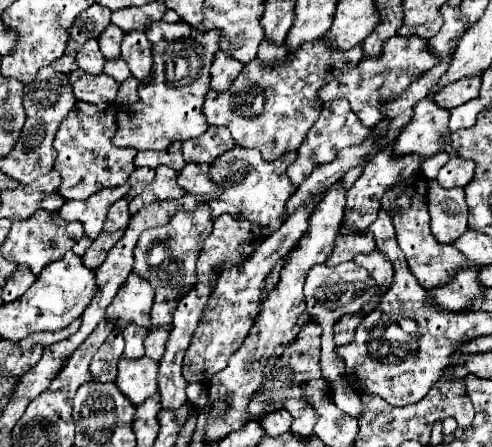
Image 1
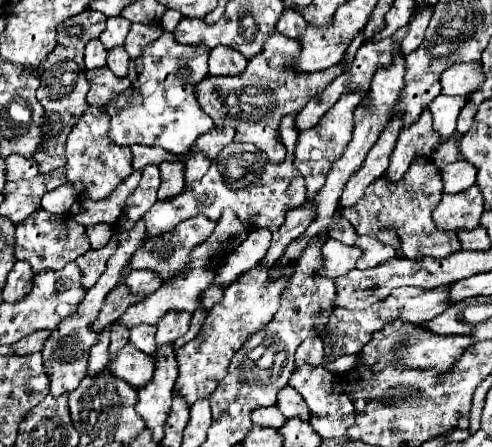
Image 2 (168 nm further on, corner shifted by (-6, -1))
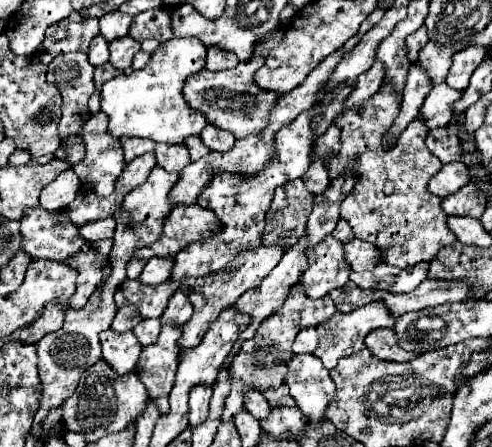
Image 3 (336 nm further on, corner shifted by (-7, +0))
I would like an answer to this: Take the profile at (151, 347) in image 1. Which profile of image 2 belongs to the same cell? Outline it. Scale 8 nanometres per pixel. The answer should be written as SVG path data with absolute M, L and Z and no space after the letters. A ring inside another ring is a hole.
M168 312L158 324L156 324L156 346L172 344L176 338L182 338L188 332L192 314L186 312Z

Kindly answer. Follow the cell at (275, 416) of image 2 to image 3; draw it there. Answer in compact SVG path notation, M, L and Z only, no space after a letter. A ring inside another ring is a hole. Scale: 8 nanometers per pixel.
M251 389L251 393L247 393L247 401L245 401L247 411L255 417L255 419L265 419L271 413L271 407L267 405L267 399L263 397L263 393L259 393L257 389Z

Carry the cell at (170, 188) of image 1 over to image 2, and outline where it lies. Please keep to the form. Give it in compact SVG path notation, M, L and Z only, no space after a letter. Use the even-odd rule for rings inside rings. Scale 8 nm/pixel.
M162 162L158 166L160 170L160 188L158 188L158 200L166 200L166 198L174 198L176 194L180 194L186 186L184 182L184 164L182 162Z

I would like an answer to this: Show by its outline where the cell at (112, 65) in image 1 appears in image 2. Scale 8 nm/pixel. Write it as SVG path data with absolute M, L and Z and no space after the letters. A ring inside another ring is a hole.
M116 46L108 52L108 68L118 76L118 78L124 78L128 74L128 64L130 64L130 58L126 54L126 50L122 46Z

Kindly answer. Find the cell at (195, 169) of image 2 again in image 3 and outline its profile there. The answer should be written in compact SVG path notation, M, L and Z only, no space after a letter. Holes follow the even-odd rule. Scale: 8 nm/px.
M195 135L195 137L187 137L185 145L187 145L189 153L191 153L191 161L201 159L201 157L203 157L203 155L207 155L207 151L209 151L209 149L203 145L203 141L201 141L201 137L199 137L199 135Z

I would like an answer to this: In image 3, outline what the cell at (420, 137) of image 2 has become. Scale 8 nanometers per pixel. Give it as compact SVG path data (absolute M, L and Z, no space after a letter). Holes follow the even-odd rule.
M447 83L435 85L433 91L427 95L423 107L421 107L421 117L425 117L427 127L445 127L453 121L453 103L459 101L463 91L451 89Z

